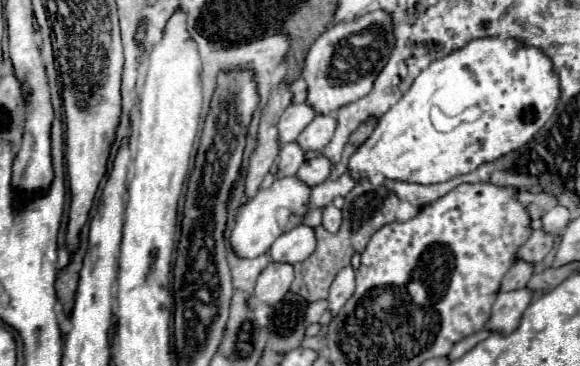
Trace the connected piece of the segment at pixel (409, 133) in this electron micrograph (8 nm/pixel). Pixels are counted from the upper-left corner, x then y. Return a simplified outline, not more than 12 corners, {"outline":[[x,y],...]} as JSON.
{"outline":[[542,48],[434,60],[352,154],[434,184],[522,146],[560,104]]}

